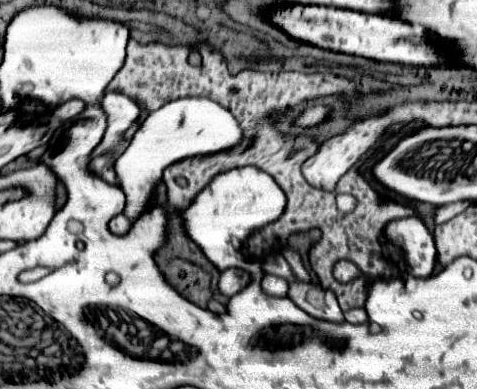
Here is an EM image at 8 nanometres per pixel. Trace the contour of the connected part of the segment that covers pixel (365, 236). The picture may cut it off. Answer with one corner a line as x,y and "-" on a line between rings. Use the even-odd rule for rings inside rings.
129,40
125,64
117,72
117,76
111,80
111,84
107,86
107,92
117,90
129,98
135,98
137,102
141,102
147,108
147,112
153,112
175,98
205,96
205,98
211,98
211,100
223,104
239,120
243,134
247,136
247,140
243,140
241,148
237,148
235,152
223,152
219,156
205,156
205,158
197,156
195,160
183,160
183,162
167,168
167,172
163,174
163,182
167,186
169,204
175,206
177,210
183,210
183,208
187,208
187,204
191,204
195,194
213,176
217,176
225,170
237,168
237,166
255,164
263,172
271,174
275,178
275,182
283,188
283,192
287,194
287,212
281,216
279,222
267,226
267,228
271,228
271,236
275,238
273,244
275,246
285,244
285,240
289,240
289,236
299,230
321,228
323,238
309,252
311,266
313,266
315,274
319,276
321,286
331,288
335,292
343,312
347,312
351,308
363,308
365,298
367,298
367,282
369,280
373,280
377,276
395,278
395,276
403,274
405,260
401,256
401,250
397,246
389,244
389,240
383,236
383,228
387,222
391,222
395,218
411,216
413,210
409,206
403,206
397,202
381,204
379,194
357,172
361,162
355,168
351,168
351,172
347,172
347,176
343,176
337,182
335,192
325,192
325,190
313,188
301,176
299,168
303,164
303,158
307,158
309,154
315,154
317,144
311,138
285,138
271,126
271,120
269,120
269,114
273,110
285,112
287,108
293,108
295,104
299,104
303,100
339,94
339,92
355,94
355,84
345,78
333,76
333,74
303,74
303,72
283,72
283,70
275,72
275,74
245,70
245,72
239,72
237,76
231,76
227,70
227,64
219,52
213,52
207,44
199,44
197,48
203,56
203,64
191,66
187,62
189,50
183,46
163,46
163,44
141,46
135,40
-
337,194
355,196
355,200
357,200
355,210
349,214
339,212
337,202
335,202
-
339,260
351,260
361,270
361,276
357,276
355,280
351,280
347,284
335,280
333,266

